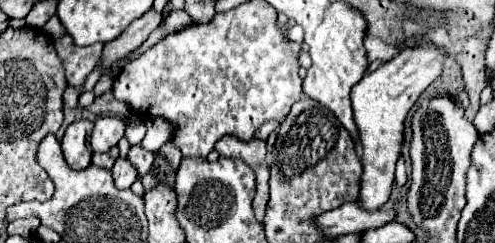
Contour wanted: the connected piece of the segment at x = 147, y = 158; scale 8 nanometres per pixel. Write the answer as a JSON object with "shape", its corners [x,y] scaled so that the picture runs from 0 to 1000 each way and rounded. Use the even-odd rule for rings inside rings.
{"shape":[[[267,597],[263,630],[259,630],[259,663],[275,687],[279,728],[287,737],[291,720],[299,720],[307,704],[307,671],[311,671],[311,630],[291,621],[283,597]]]}

